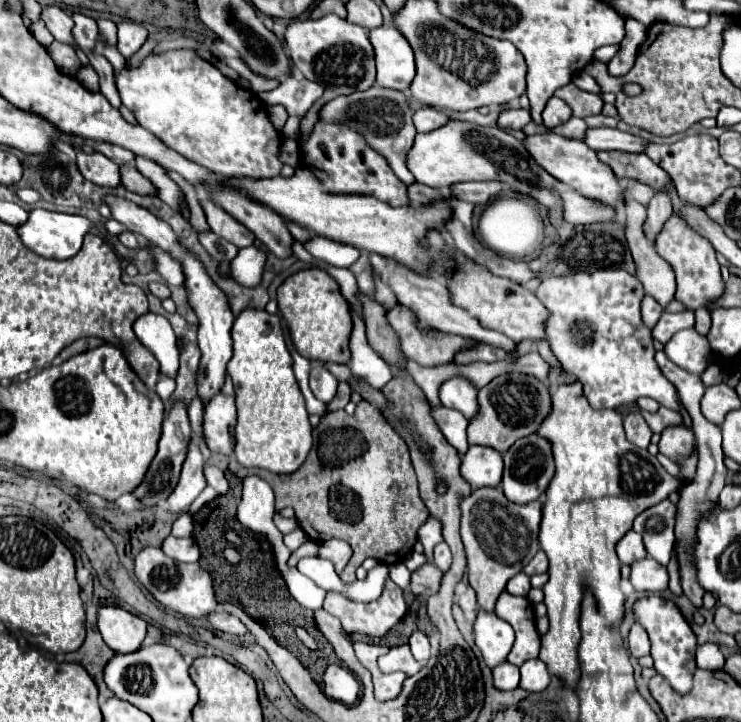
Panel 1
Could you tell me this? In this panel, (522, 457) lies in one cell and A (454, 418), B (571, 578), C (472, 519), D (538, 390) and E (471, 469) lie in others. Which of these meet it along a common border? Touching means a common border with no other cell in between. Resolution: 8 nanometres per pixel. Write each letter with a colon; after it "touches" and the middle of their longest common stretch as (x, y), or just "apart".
A: apart
B: touches (553, 459)
C: touches (517, 502)
D: touches (518, 438)
E: touches (503, 469)

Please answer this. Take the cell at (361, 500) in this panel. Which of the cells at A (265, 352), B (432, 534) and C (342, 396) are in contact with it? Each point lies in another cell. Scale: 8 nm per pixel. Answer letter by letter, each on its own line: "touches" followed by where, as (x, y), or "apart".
A: touches (258, 466)
B: touches (420, 526)
C: touches (335, 410)

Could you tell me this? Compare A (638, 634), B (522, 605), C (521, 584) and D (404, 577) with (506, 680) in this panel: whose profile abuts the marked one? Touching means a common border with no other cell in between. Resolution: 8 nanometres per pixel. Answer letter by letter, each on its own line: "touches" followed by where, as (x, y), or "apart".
A: apart
B: touches (512, 663)
C: apart
D: apart

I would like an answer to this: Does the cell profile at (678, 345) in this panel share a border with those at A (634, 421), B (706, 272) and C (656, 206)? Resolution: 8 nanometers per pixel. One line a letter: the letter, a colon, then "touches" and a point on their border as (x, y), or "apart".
A: apart
B: apart
C: apart

